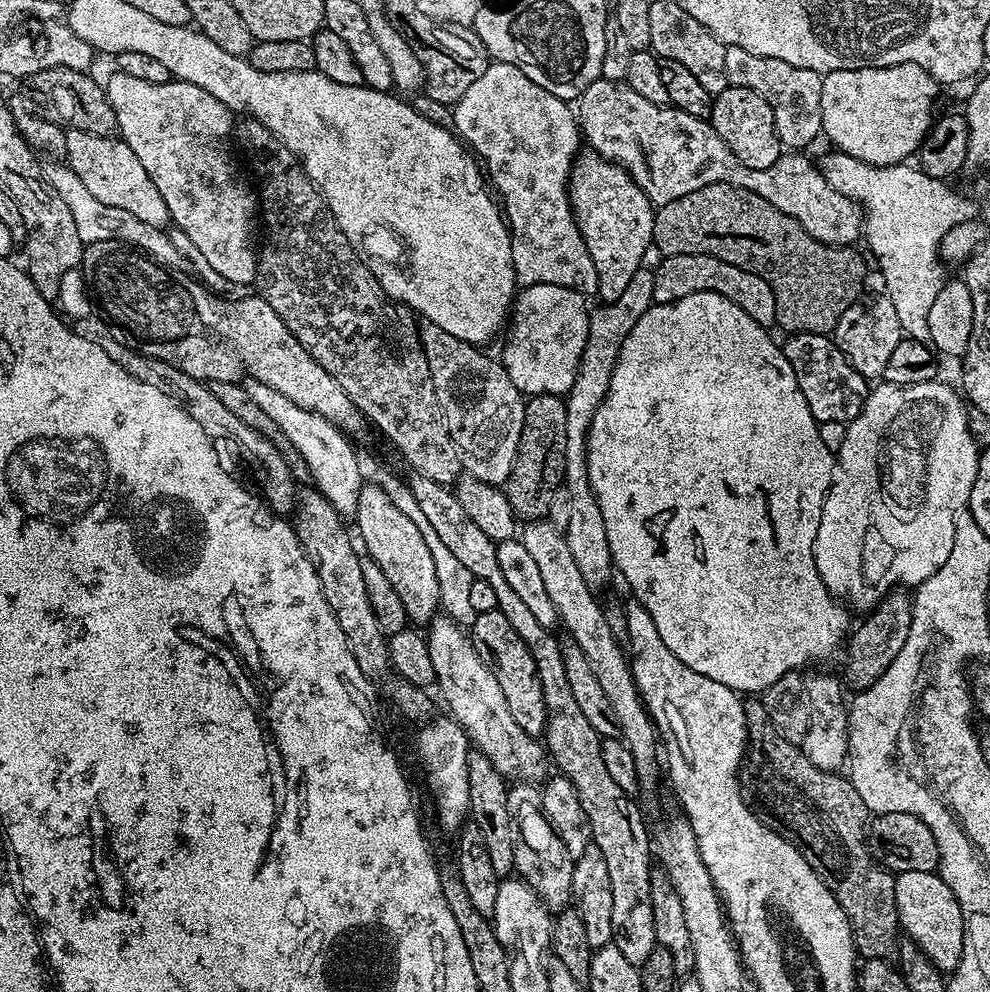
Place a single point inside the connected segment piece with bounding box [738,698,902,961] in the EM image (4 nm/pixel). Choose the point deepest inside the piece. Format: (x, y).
(821, 814)

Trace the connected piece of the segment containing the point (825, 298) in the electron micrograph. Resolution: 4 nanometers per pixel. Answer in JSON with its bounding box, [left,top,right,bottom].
[652,184,868,336]

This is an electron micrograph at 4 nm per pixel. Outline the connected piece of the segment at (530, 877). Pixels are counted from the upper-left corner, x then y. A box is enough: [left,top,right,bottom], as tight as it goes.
[506,782,574,914]

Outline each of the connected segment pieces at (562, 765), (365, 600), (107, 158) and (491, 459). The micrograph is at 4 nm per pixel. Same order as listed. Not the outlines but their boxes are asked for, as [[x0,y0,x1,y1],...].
[[408,473,657,966],[294,487,390,678],[64,128,169,229],[418,322,526,486]]

